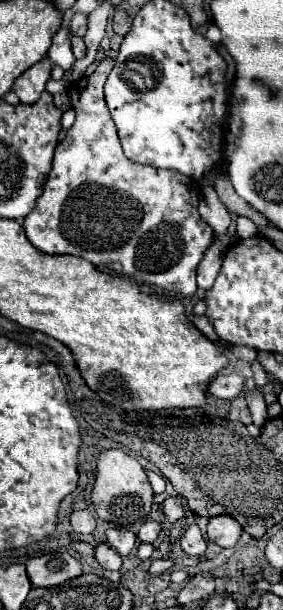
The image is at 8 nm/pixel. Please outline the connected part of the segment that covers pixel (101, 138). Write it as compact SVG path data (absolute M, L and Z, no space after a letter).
M105 58L91 76L69 84L67 94L77 118L55 148L43 194L37 198L35 208L25 218L25 234L39 252L51 256L79 256L99 268L109 268L139 282L155 284L169 292L191 296L197 290L195 270L203 260L205 250L213 242L213 228L199 216L197 210L201 190L197 186L197 180L191 180L189 176L183 176L175 170L137 164L123 154L123 148L115 134L113 118L109 116L103 96L103 86L113 64L115 62L111 58Z

